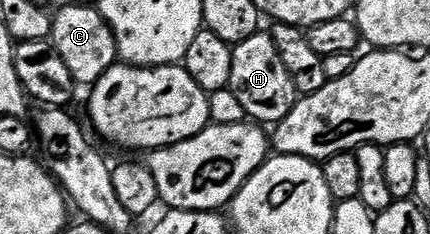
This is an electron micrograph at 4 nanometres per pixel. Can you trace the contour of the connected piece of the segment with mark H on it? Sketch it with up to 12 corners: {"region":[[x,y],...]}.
{"region":[[260,32],[234,43],[229,89],[248,119],[289,116],[295,85]]}

